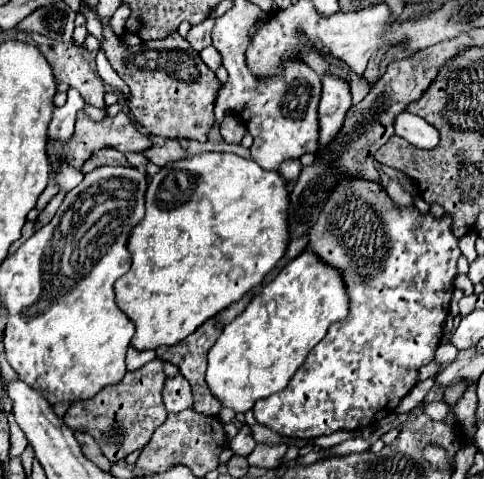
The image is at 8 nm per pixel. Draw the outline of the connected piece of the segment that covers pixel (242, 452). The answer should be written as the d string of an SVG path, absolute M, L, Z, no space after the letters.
M242 424L238 434L230 440L230 450L234 450L234 454L238 454L238 456L248 456L254 450L254 446L256 446L256 442L252 438L250 426Z

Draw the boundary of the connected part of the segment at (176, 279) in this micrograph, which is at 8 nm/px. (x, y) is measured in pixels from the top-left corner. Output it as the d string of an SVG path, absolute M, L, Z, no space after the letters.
M204 152L172 162L152 176L146 194L146 216L130 234L132 268L116 280L116 302L136 324L132 346L138 350L172 346L192 334L204 320L260 286L284 258L289 243L288 182L276 170L262 170L238 154Z

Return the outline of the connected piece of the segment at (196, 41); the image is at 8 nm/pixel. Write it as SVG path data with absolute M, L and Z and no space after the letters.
M208 18L206 22L196 24L196 26L192 26L192 28L190 28L190 32L188 32L186 40L190 42L190 46L192 46L196 52L204 50L206 46L212 46L212 38L210 38L212 26L214 26L214 18Z

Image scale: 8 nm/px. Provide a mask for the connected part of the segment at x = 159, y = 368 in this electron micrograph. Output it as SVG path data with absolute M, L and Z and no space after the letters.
M154 358L148 364L144 364L140 370L126 372L126 376L112 386L104 386L94 398L72 402L68 412L64 414L64 422L72 430L88 432L96 438L102 454L110 462L124 460L130 452L142 448L150 436L152 430L164 422L166 408L162 402L162 388L166 382L164 374L164 360Z

